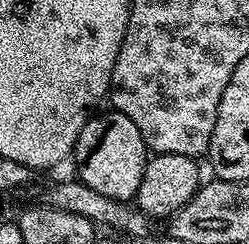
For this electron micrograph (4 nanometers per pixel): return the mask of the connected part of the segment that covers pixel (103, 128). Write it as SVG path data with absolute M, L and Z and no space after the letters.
M115 108L109 114L96 112L89 117L82 128L80 139L76 141L74 159L79 181L86 183L94 192L102 192L102 196L113 198L119 202L135 199L138 184L142 184L142 172L150 157L147 144L142 140L142 132L122 112Z

